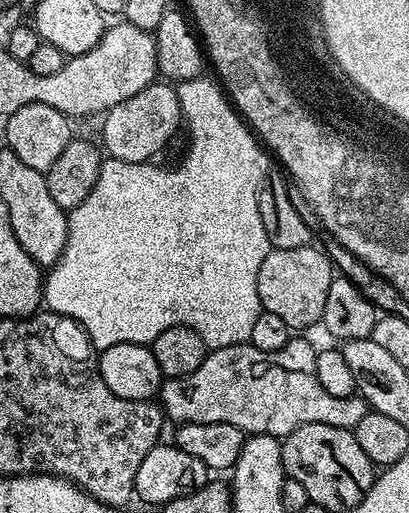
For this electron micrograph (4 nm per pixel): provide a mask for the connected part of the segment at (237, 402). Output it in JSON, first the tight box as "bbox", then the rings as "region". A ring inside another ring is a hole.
{"bbox":[158,338,370,437],"region":[[[289,338],[288,344],[277,351],[263,351],[251,343],[239,343],[229,347],[217,347],[205,354],[202,365],[181,379],[165,378],[160,384],[158,402],[167,418],[173,424],[181,423],[225,423],[234,425],[248,435],[274,435],[283,437],[294,433],[302,425],[334,425],[354,429],[370,410],[367,401],[359,394],[346,397],[330,397],[322,389],[316,372],[317,348],[311,347],[304,339]]]}

